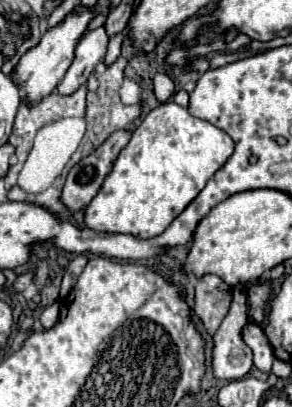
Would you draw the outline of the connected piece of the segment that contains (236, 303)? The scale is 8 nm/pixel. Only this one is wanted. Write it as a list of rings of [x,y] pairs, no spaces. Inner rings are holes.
[[[236,286],[230,312],[214,334],[212,372],[220,380],[244,378],[252,368],[252,350],[242,340],[242,328],[248,322],[246,312],[246,292],[242,286]]]

